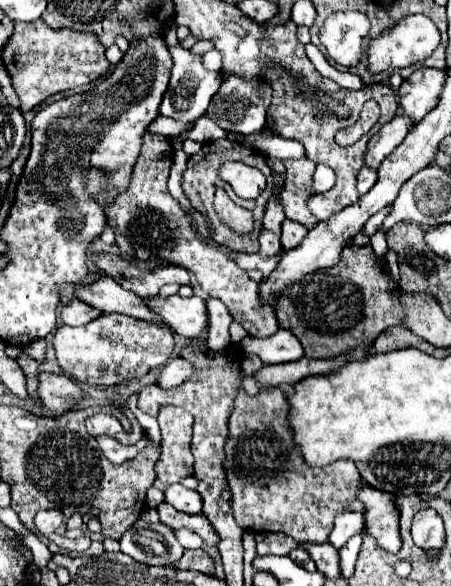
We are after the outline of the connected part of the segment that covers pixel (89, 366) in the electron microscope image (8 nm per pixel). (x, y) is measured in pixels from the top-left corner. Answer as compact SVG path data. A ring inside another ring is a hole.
M104 314L86 326L62 326L54 336L56 358L64 374L86 382L114 386L134 378L142 378L148 370L164 366L172 358L174 336L168 328L140 322L124 314Z

